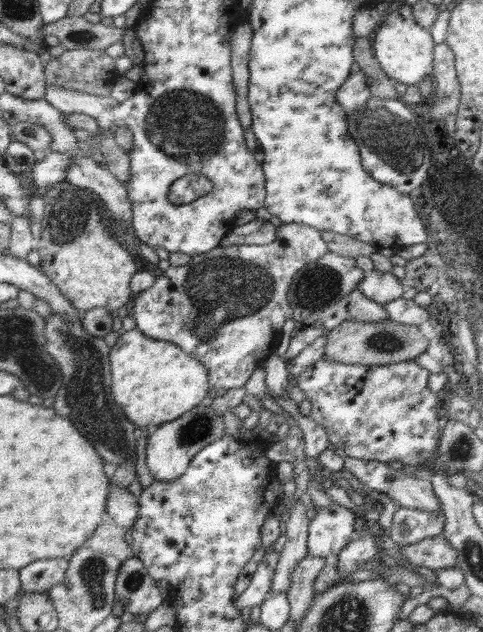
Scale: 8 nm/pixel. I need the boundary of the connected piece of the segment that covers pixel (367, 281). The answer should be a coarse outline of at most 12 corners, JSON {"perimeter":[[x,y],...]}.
{"perimeter":[[373,269],[358,283],[380,304],[403,297],[406,286],[392,272]]}

